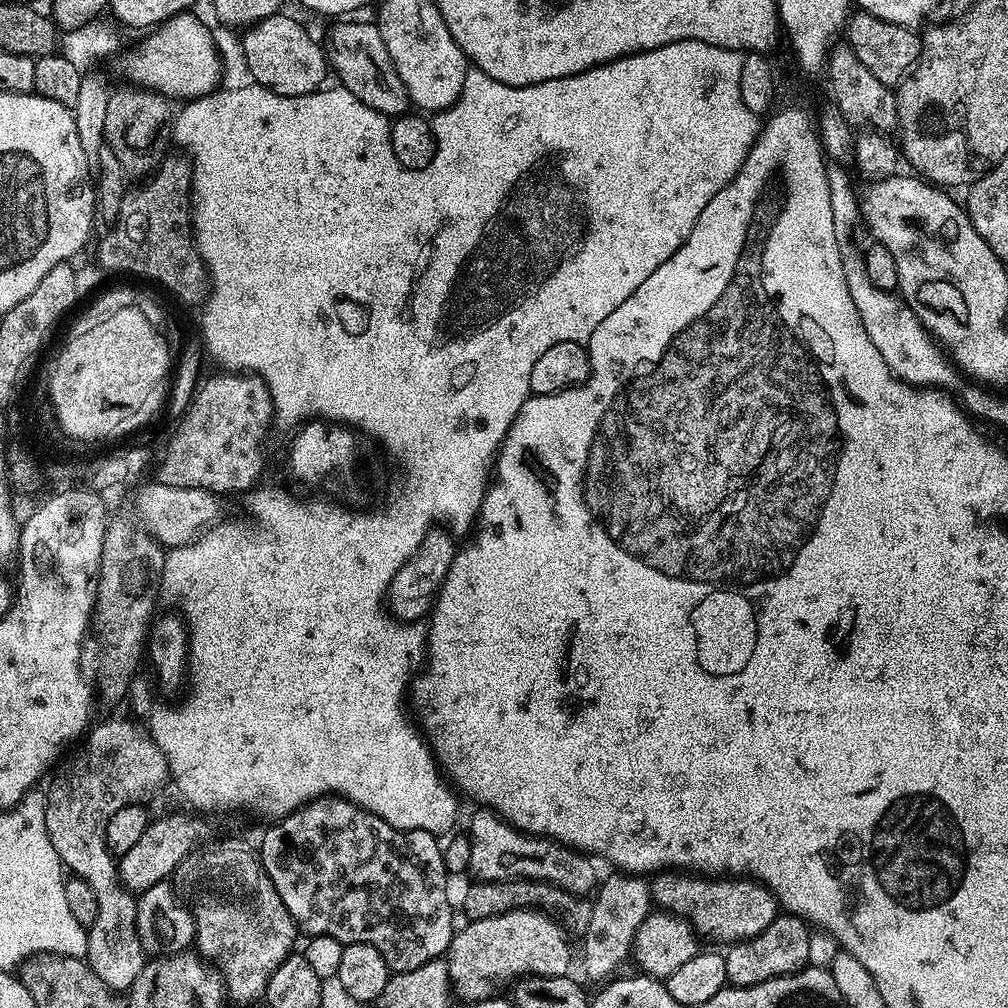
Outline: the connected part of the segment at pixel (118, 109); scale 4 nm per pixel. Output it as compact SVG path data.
M131 86L132 88L113 87L109 94L107 103L107 115L104 132L104 143L107 147L114 150L114 154L118 154L118 162L122 162L125 173L129 177L144 178L155 169L165 155L164 140L160 136L156 136L165 128L170 120L170 112L168 116L169 97L162 96L158 92L153 92L151 88L143 86Z

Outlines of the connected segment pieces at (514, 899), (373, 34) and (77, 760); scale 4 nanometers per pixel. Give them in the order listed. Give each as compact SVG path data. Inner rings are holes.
M519 879L482 880L473 885L473 888L464 896L464 912L468 920L494 918L498 914L506 914L515 908L535 908L551 916L565 932L576 938L583 938L586 934L586 926L590 926L592 900L577 898L571 892L553 884Z
M348 18L337 23L340 25L336 28L336 37L333 38L332 45L327 45L326 55L331 71L340 79L337 81L342 87L350 94L354 94L354 98L358 98L358 102L366 102L366 106L370 106L370 110L378 110L389 118L405 115L410 108L408 91L406 86L402 86L402 78L398 78L398 70L394 70L394 62L390 62L390 54L386 54L386 42L382 42L379 27L375 23L359 24L358 21L352 19L356 18Z
M114 718L87 733L82 748L56 774L46 791L46 830L67 871L88 882L98 898L98 918L88 929L86 962L114 992L132 987L146 963L138 938L137 897L120 880L117 859L106 846L106 825L123 806L146 804L169 781L168 763L151 735L128 720Z

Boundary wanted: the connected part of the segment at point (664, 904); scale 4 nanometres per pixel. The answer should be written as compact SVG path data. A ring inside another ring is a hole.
M661 870L651 877L650 880L652 890L652 903L657 909L665 912L672 912L675 916L682 916L685 920L692 923L692 927L696 929L701 937L709 936L712 940L728 940L727 942L735 942L737 940L749 940L754 938L754 934L762 934L762 930L766 930L766 926L770 926L770 922L774 922L774 918L778 914L778 897L771 888L767 888L760 881L753 878L713 878L708 874L693 874L688 870Z

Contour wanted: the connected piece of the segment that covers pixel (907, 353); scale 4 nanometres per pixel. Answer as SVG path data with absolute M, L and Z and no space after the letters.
M849 267L846 275L850 298L854 298L862 326L870 342L878 346L878 354L882 354L882 362L886 362L893 376L911 386L938 386L934 384L942 383L948 376L949 361L936 341L921 326L920 319L910 305L904 303L899 295L876 288L864 273L863 267Z

